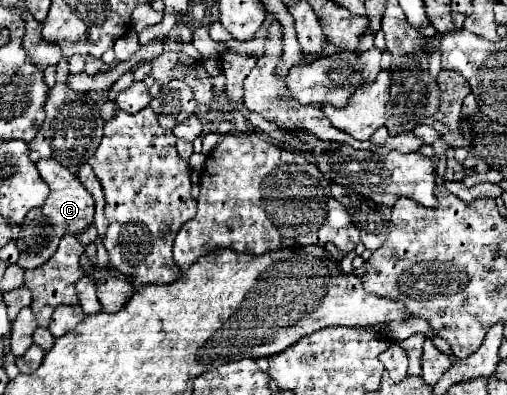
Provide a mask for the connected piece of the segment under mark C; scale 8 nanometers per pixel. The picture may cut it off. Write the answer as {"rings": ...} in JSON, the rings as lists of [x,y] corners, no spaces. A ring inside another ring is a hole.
{"rings":[[[40,159],[36,167],[40,169],[42,179],[48,183],[50,195],[44,201],[44,205],[38,209],[32,209],[30,215],[26,215],[24,223],[20,225],[20,237],[16,241],[16,247],[20,251],[18,267],[22,269],[40,267],[54,255],[62,235],[78,235],[94,223],[94,199],[82,187],[80,179],[68,171],[68,167],[60,165],[54,159]]]}

